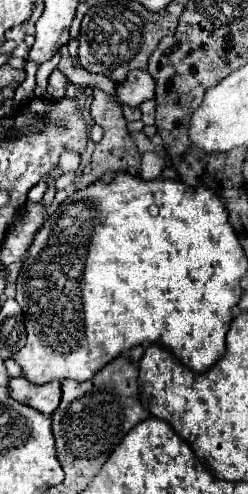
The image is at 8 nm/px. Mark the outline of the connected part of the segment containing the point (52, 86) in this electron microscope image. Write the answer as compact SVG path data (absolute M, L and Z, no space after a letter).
M54 69L50 75L46 89L47 99L56 101L65 97L67 85L68 82L64 74L60 70Z

